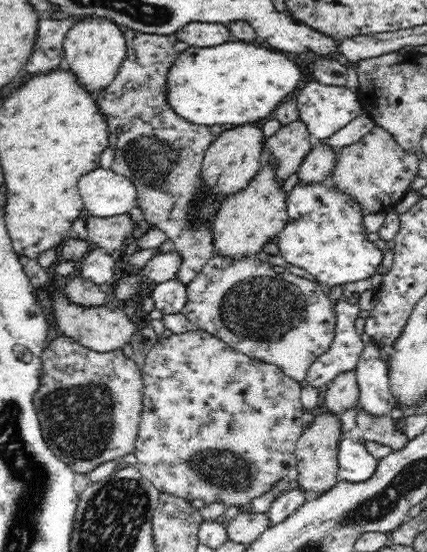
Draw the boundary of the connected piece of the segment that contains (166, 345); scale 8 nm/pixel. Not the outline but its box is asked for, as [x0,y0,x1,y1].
[133,330,307,508]

